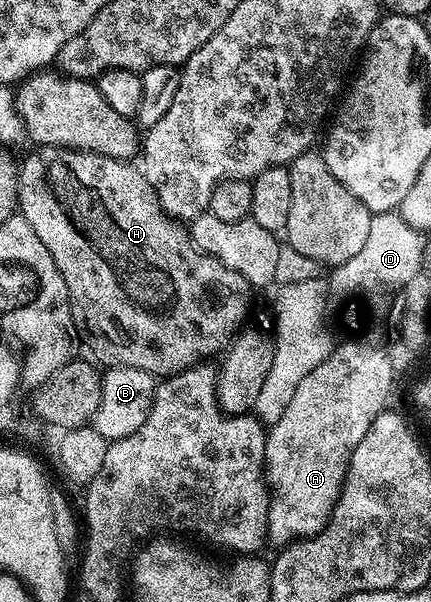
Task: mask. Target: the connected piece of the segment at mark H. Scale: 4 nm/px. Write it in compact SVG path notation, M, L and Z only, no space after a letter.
M38 146L31 152L17 171L17 201L19 214L35 229L39 241L47 245L47 253L55 261L59 273L69 290L69 304L76 342L85 350L84 358L101 369L111 367L130 367L143 369L154 377L168 377L193 366L216 353L224 352L234 335L241 330L246 322L245 314L249 311L249 283L235 269L227 269L219 260L210 255L203 255L189 237L188 230L180 222L166 215L159 205L159 197L155 189L147 181L144 170L140 166L132 167L132 162L111 155L100 155L98 152L77 150L71 147Z

